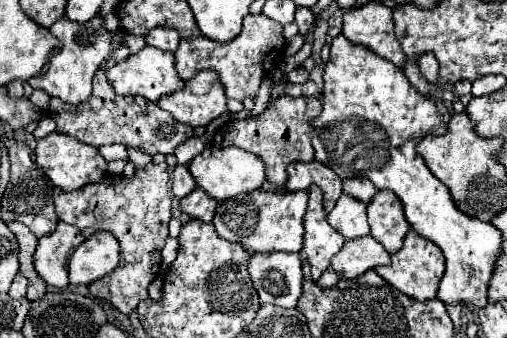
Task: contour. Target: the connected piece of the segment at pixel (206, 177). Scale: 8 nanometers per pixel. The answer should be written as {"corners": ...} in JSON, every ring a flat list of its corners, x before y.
{"corners":[[205,146,205,150,189,162,189,172,195,182,215,200,225,200,241,192,253,192,265,182,265,164,261,162,261,158,239,148]]}

